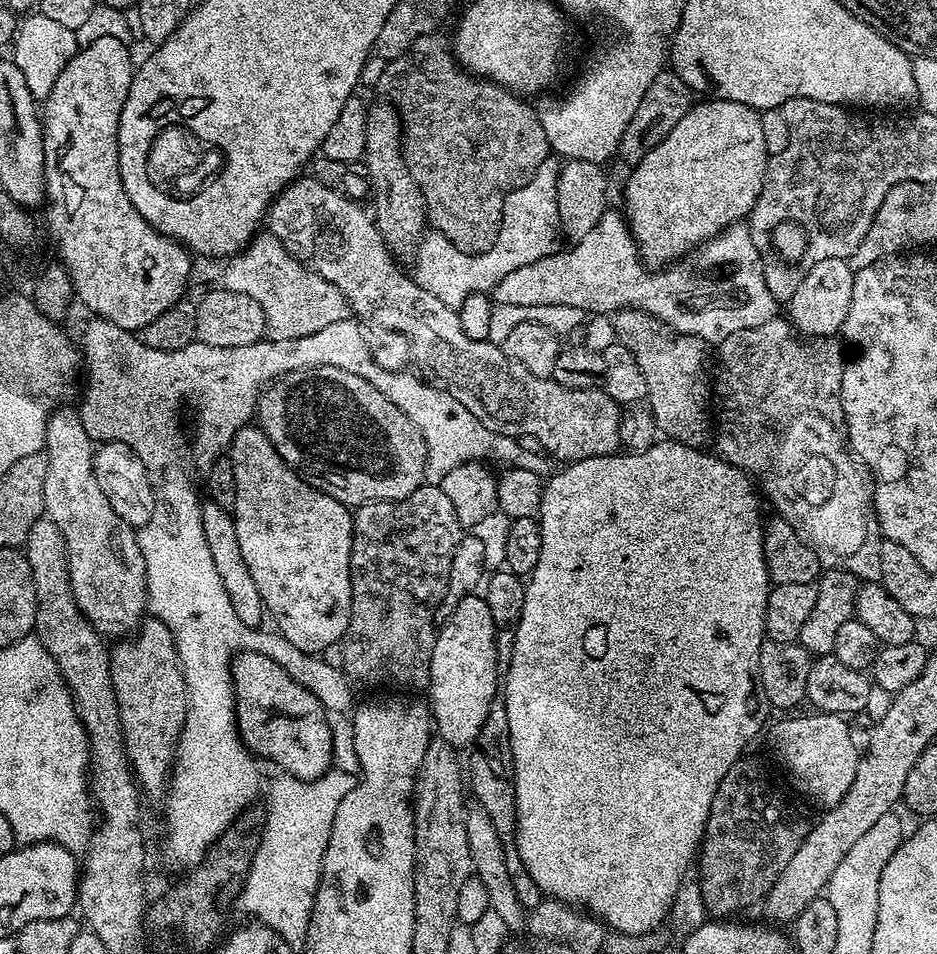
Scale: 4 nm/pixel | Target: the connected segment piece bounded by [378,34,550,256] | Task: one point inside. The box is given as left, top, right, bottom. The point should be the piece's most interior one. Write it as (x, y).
(468, 142)

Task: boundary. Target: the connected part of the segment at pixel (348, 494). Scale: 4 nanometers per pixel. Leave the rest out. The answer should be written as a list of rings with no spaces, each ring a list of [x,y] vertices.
[[[322,366],[279,376],[260,393],[255,415],[258,427],[270,438],[280,457],[295,468],[306,483],[322,490],[322,494],[330,494],[330,498],[348,505],[349,509],[355,510],[375,500],[401,500],[425,483],[428,447],[420,431],[386,394],[366,382],[366,378],[350,374],[350,370]]]

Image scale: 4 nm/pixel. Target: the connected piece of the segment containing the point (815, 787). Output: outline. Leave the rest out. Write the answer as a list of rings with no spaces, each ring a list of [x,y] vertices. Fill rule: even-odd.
[[[817,711],[815,714],[816,716],[796,716],[800,714],[792,714],[789,716],[792,716],[789,718],[789,720],[780,720],[777,722],[776,725],[773,723],[771,725],[772,728],[772,748],[774,751],[776,751],[776,756],[778,759],[781,760],[782,763],[785,764],[786,767],[789,768],[790,771],[793,772],[794,775],[796,775],[796,780],[798,783],[800,783],[800,788],[802,791],[805,792],[806,795],[809,796],[812,800],[817,800],[818,803],[824,804],[823,807],[825,809],[830,809],[834,807],[835,804],[838,802],[842,802],[842,798],[846,798],[846,790],[850,790],[850,782],[854,782],[854,774],[858,770],[858,766],[860,765],[860,758],[861,753],[858,751],[856,752],[856,744],[854,741],[852,741],[852,732],[850,729],[848,729],[848,720],[845,719],[845,717],[836,715],[835,712],[822,712]]]

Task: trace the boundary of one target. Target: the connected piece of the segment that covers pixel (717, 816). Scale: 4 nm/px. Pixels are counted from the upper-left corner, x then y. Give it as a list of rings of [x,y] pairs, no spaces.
[[[748,759],[736,760],[734,766],[726,770],[726,778],[722,778],[718,794],[714,794],[712,813],[698,853],[698,883],[708,907],[708,915],[712,918],[732,918],[735,917],[732,916],[735,912],[740,912],[751,904],[759,905],[782,870],[786,870],[786,862],[790,862],[798,846],[802,846],[810,827],[810,820],[799,816],[795,806],[776,789],[763,762]]]

